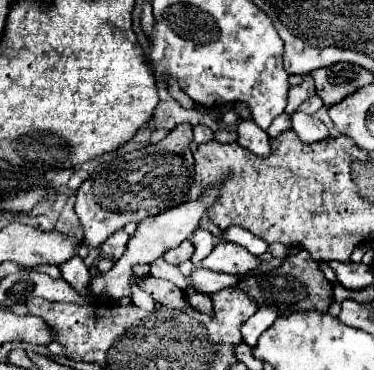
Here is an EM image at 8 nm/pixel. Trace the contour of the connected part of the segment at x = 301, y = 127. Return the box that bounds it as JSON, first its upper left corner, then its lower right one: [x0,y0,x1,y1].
[292,111,330,143]

